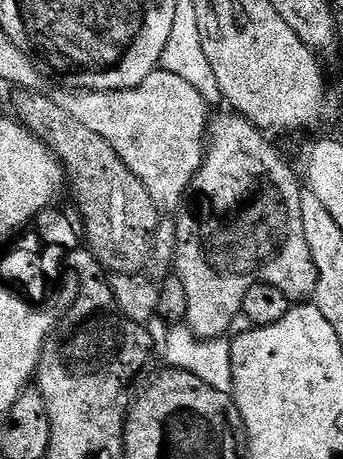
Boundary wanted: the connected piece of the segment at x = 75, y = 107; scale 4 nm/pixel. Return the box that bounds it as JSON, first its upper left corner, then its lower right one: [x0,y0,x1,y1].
[54,69,210,185]

